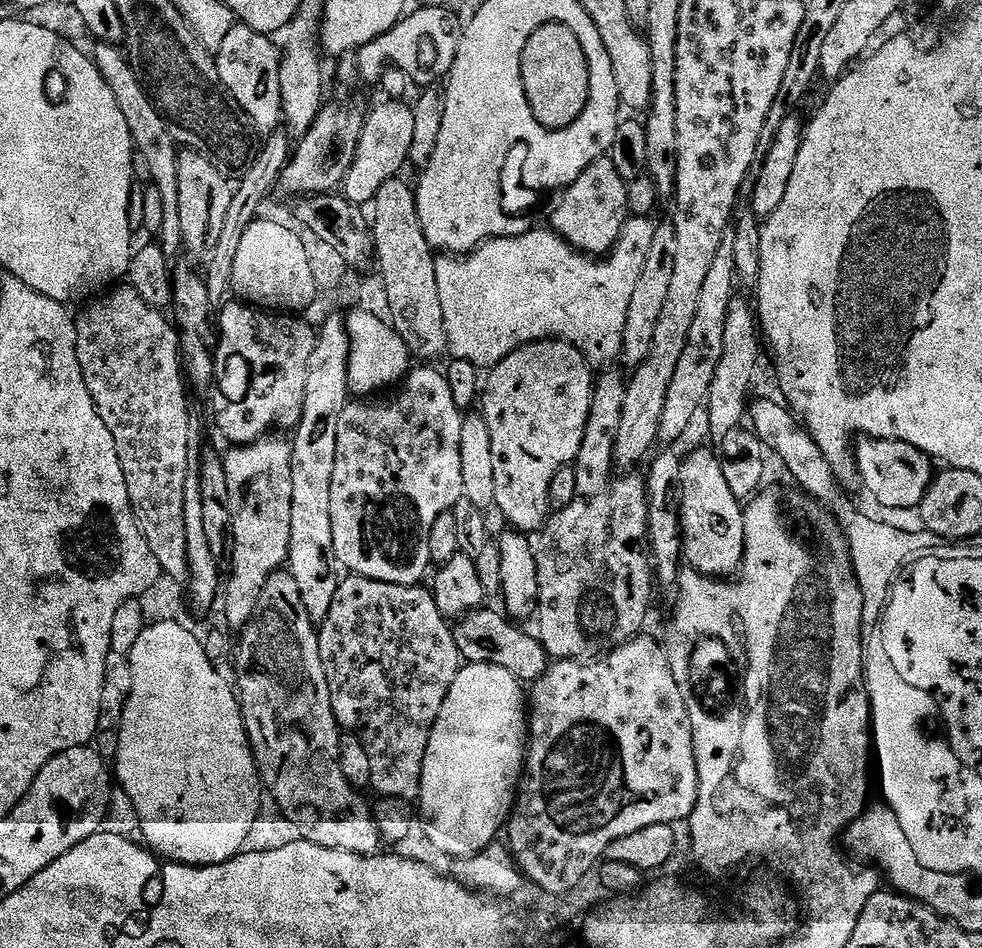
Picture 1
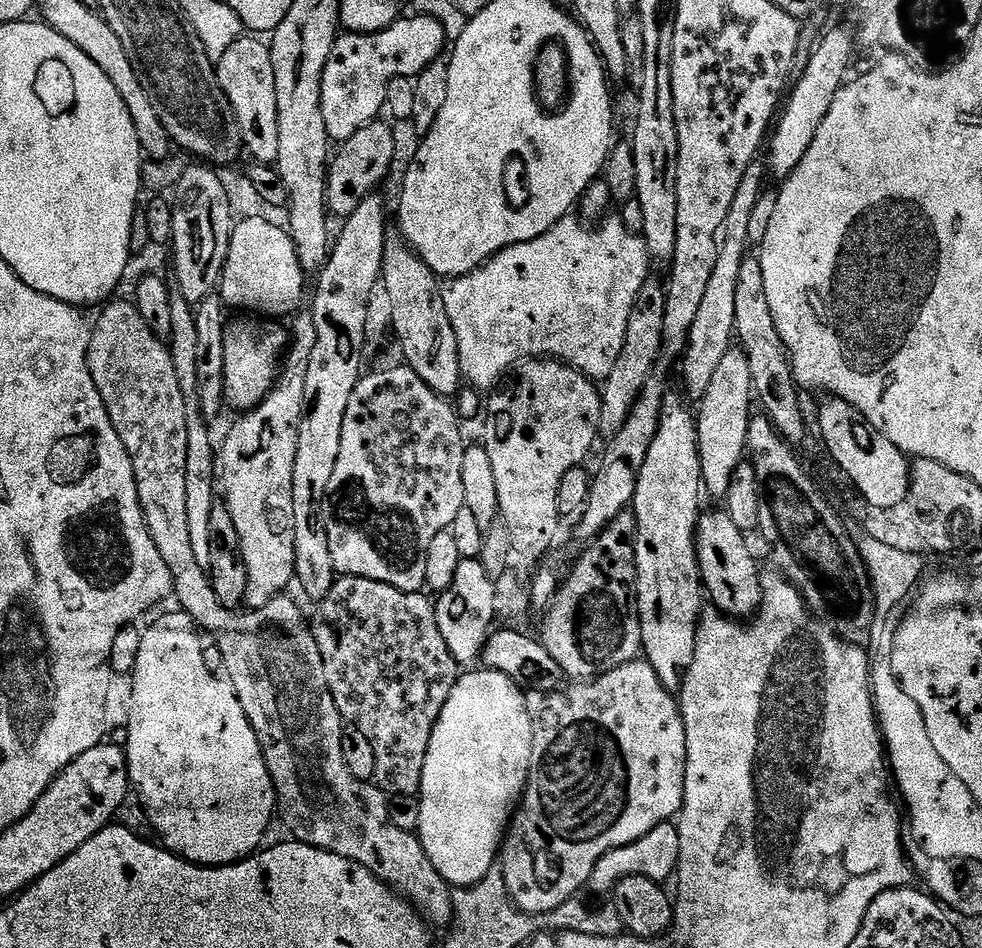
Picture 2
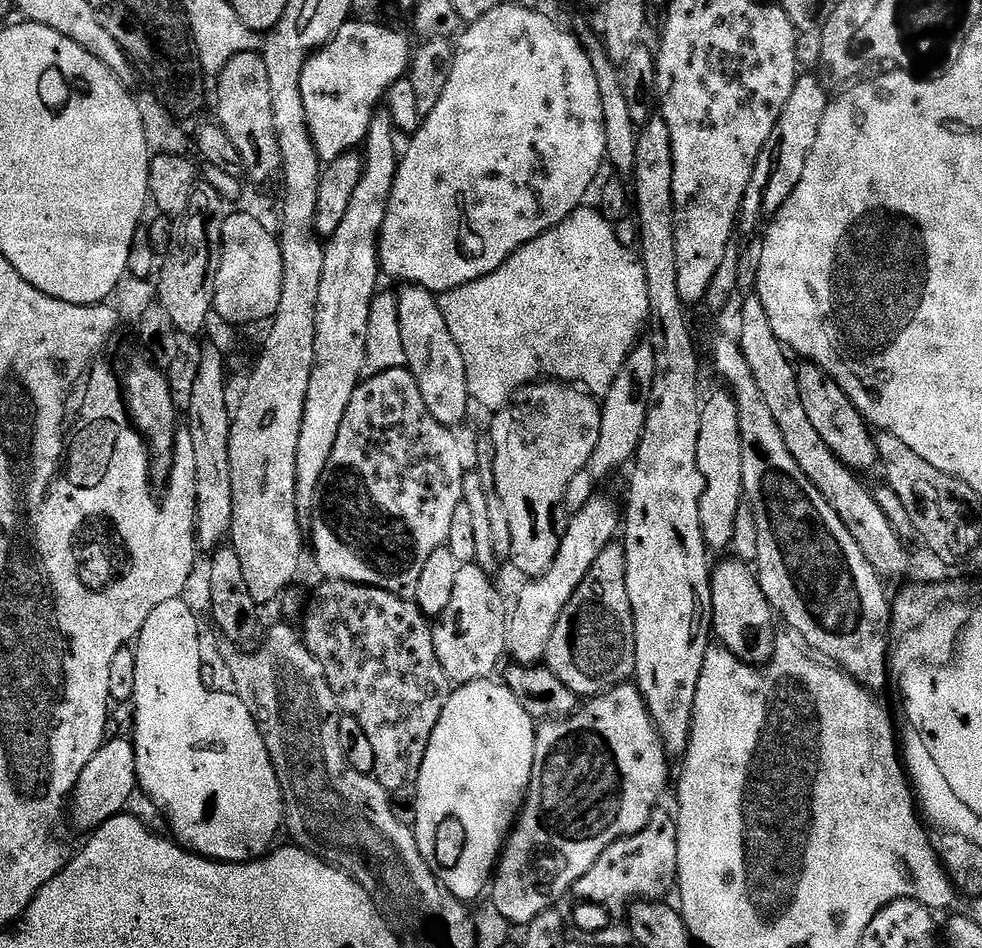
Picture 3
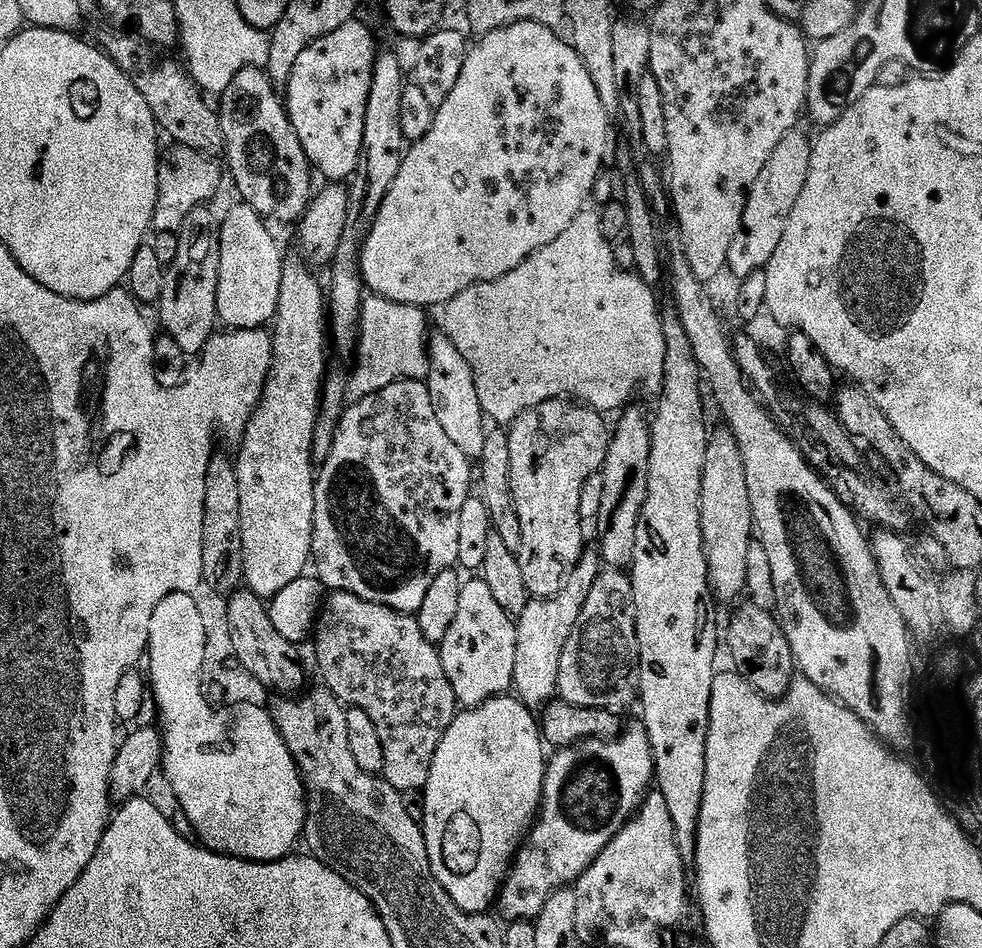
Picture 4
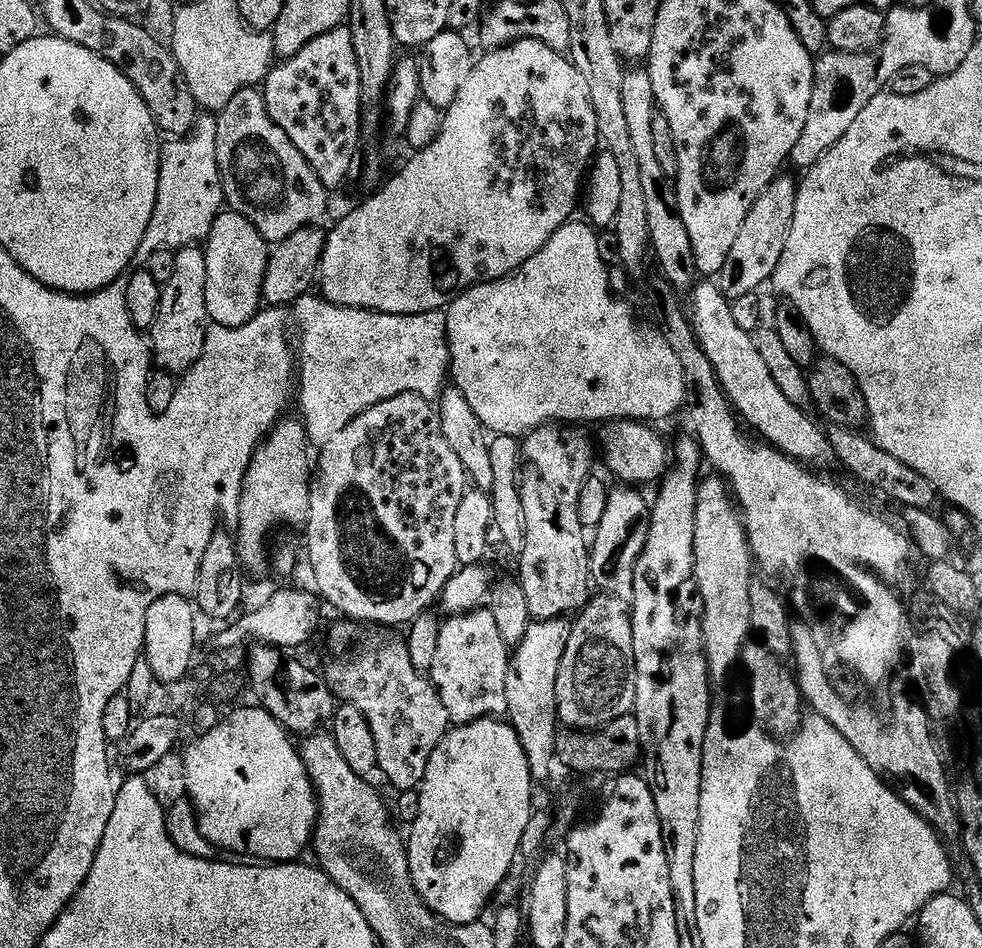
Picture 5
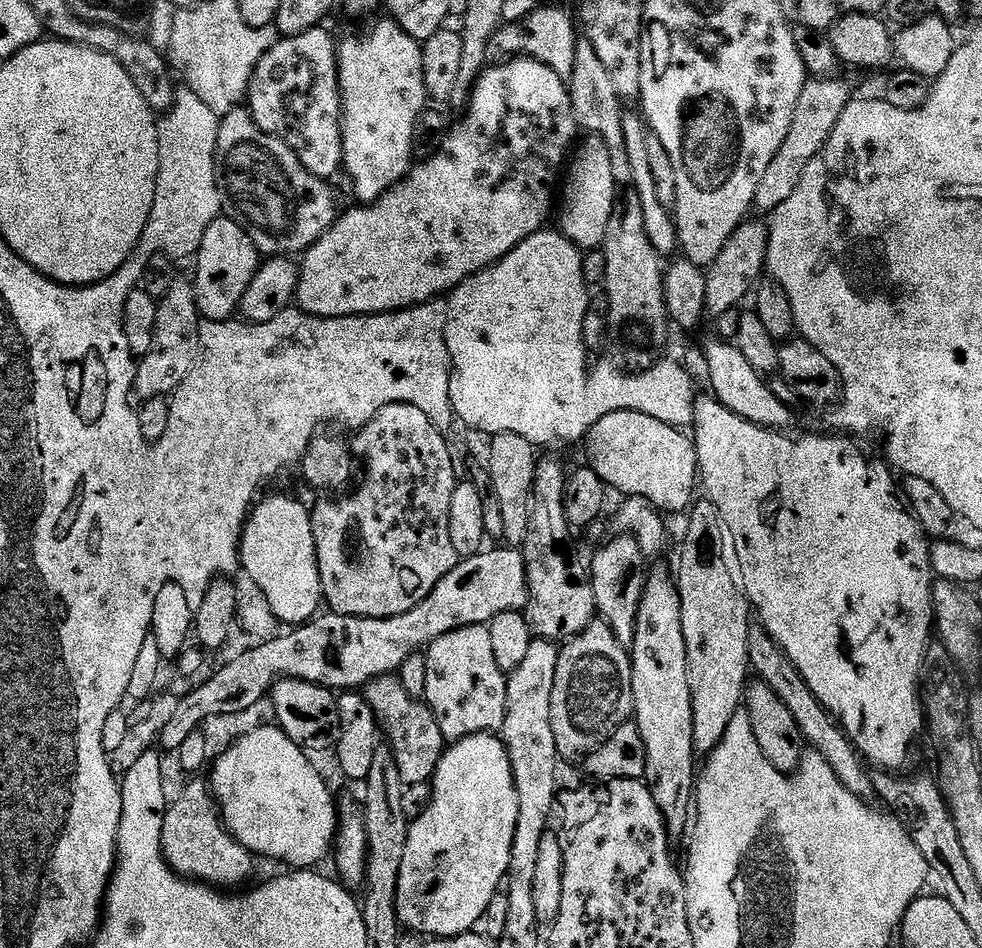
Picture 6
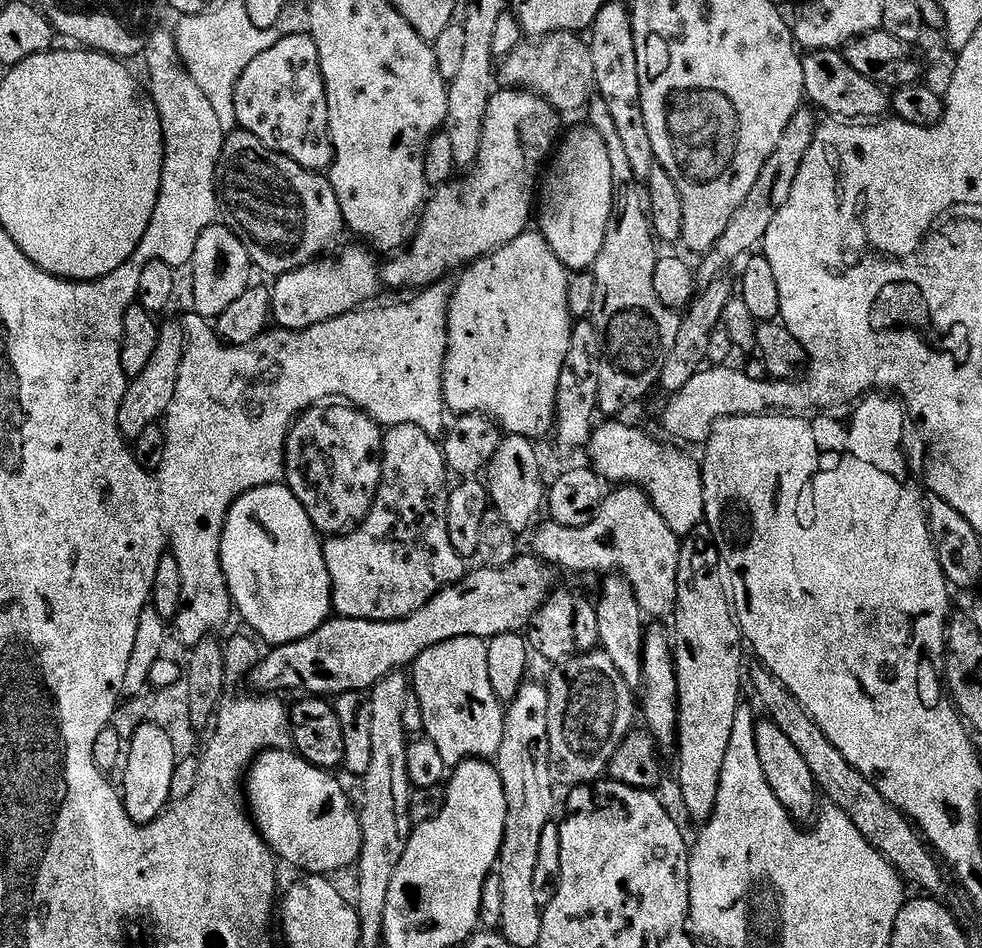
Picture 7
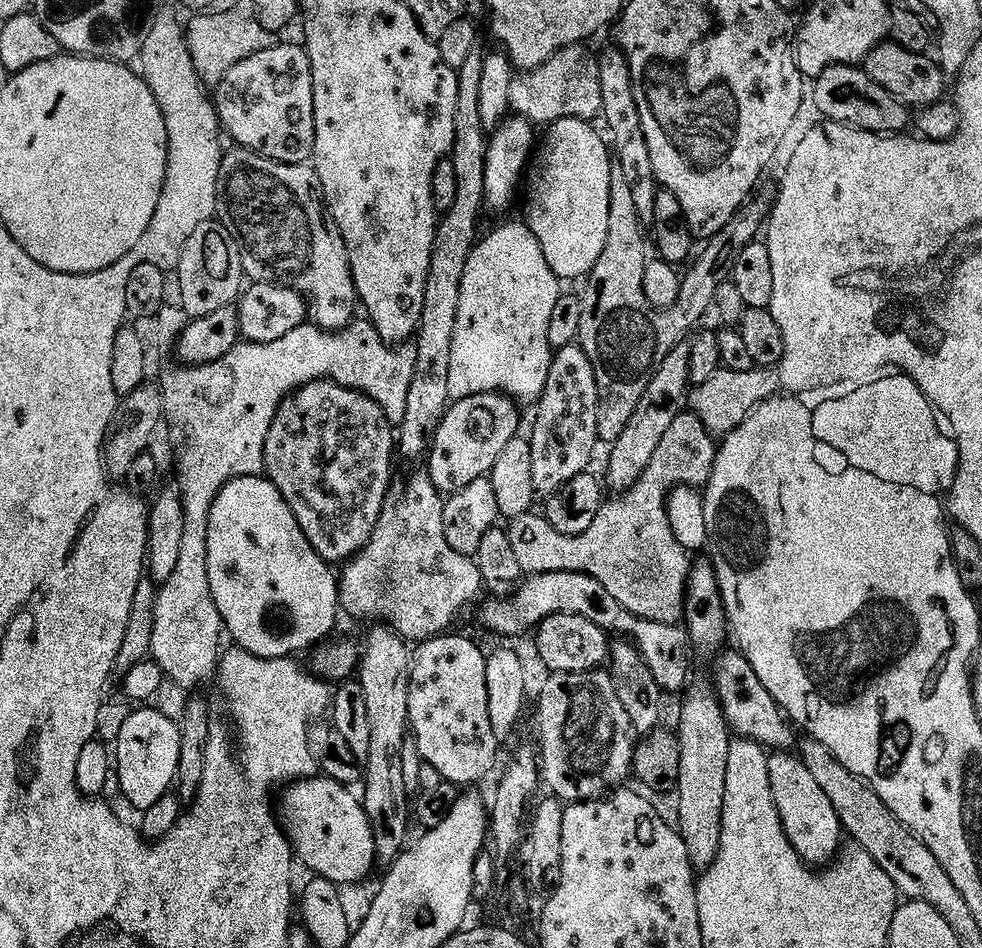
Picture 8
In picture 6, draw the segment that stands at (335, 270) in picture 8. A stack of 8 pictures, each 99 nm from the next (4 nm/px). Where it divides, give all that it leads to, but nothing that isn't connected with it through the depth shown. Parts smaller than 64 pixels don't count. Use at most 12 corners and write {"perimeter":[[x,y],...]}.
{"perimeter":[[221,119],[223,215],[268,258],[307,252],[338,215],[329,181],[254,122]]}

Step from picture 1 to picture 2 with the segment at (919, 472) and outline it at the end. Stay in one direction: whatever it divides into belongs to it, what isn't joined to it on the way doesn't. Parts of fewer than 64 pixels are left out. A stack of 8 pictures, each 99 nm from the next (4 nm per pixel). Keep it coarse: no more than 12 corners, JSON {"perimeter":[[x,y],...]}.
{"perimeter":[[850,402],[820,436],[868,508],[905,503],[909,457]]}

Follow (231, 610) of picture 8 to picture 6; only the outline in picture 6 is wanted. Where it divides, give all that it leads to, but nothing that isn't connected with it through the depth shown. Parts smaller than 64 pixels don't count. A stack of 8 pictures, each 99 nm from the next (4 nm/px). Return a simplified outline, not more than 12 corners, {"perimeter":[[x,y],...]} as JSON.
{"perimeter":[[309,505],[249,511],[238,564],[284,626],[321,611]]}

